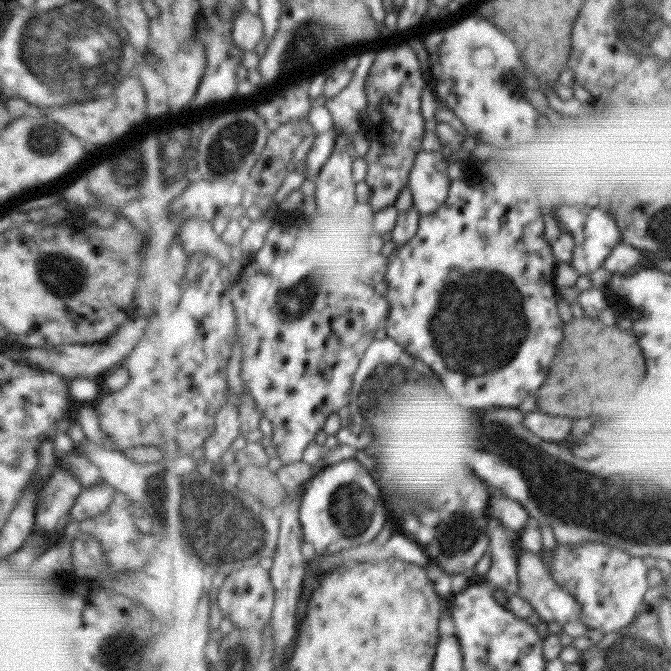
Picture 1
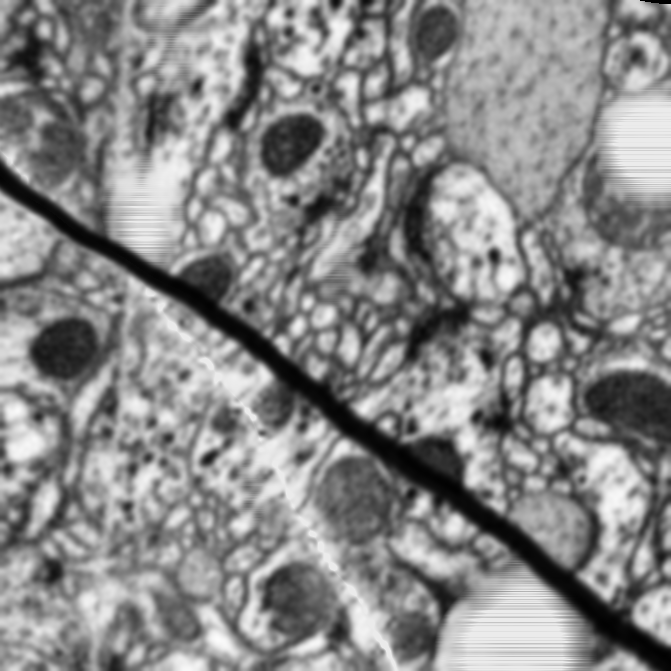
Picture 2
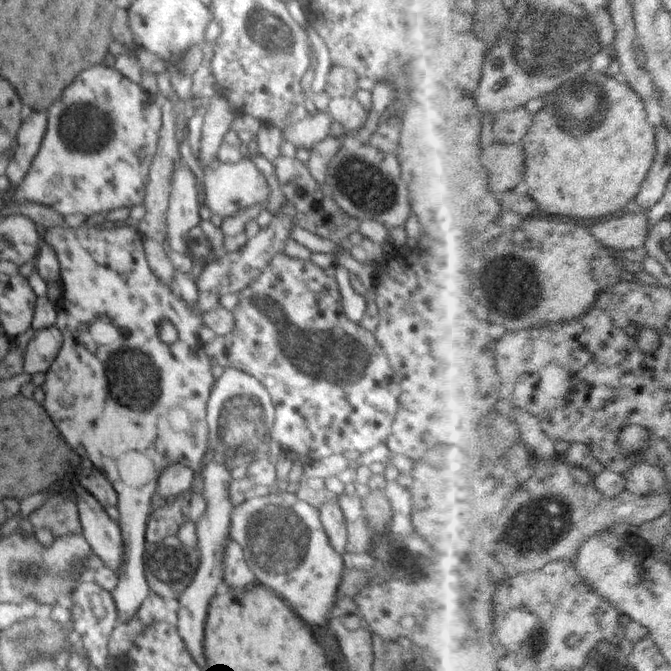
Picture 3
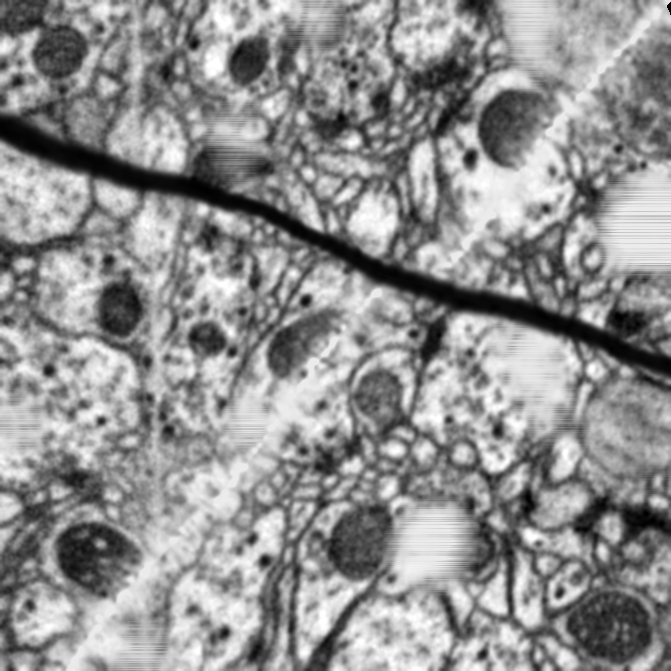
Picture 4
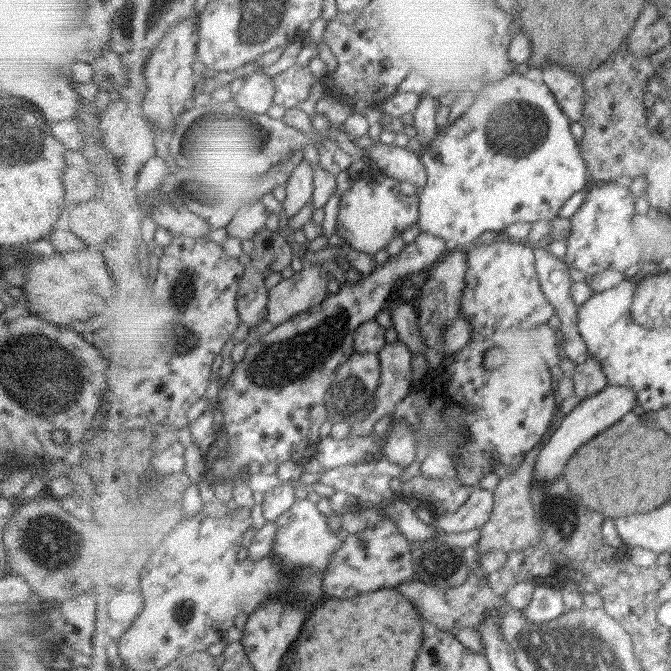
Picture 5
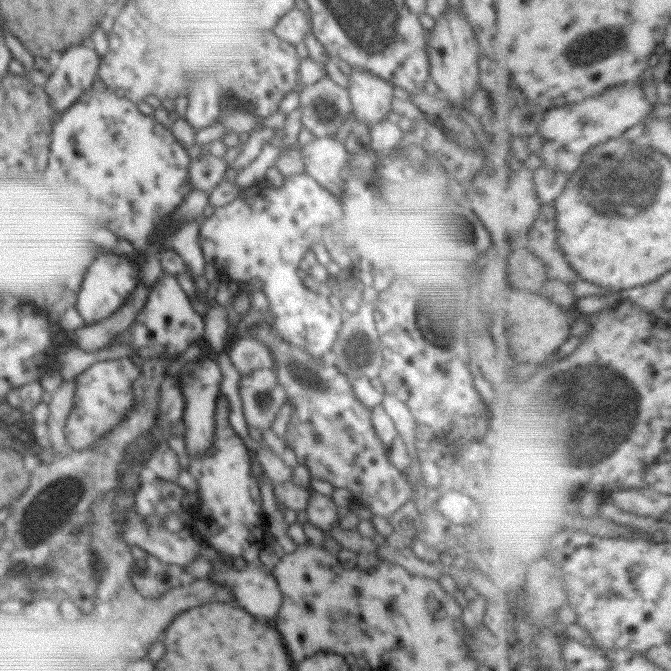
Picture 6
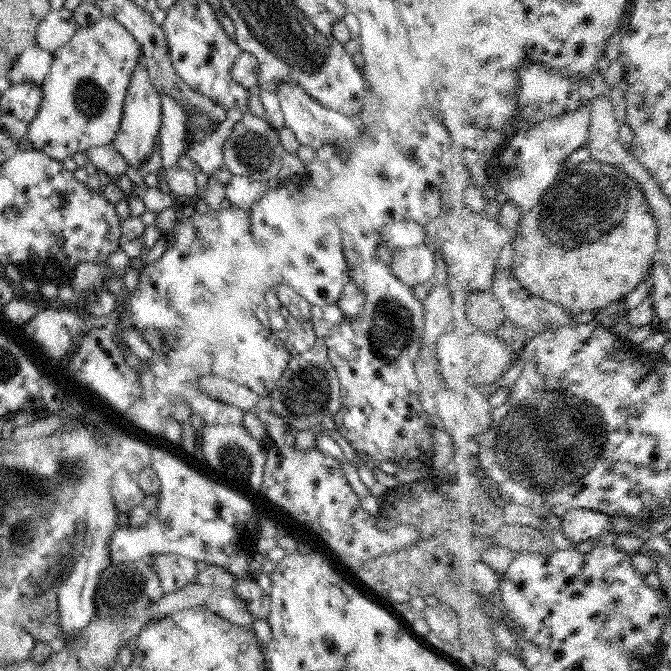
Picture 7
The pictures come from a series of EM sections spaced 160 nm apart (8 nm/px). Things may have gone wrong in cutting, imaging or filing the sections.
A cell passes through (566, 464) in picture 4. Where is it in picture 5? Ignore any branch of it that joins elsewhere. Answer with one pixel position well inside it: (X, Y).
(610, 406)

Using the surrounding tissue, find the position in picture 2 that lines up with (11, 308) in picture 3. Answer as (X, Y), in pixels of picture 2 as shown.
(561, 407)

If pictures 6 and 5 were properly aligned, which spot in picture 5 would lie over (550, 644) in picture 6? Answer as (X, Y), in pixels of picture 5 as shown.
(52, 604)

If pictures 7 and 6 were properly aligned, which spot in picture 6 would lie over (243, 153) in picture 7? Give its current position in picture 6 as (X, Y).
(298, 108)

